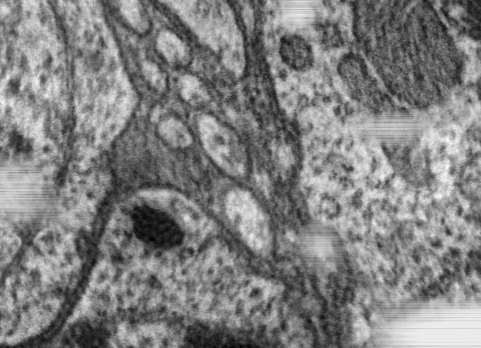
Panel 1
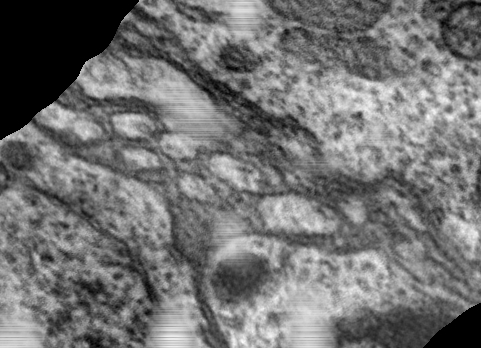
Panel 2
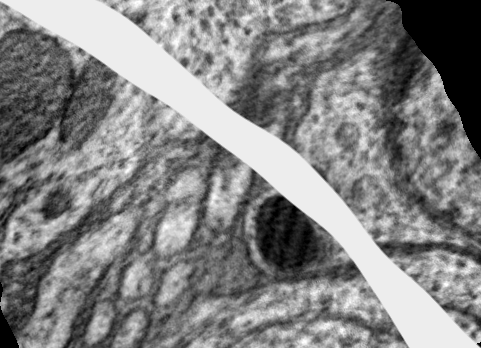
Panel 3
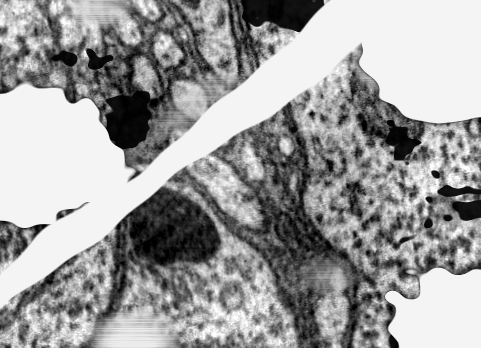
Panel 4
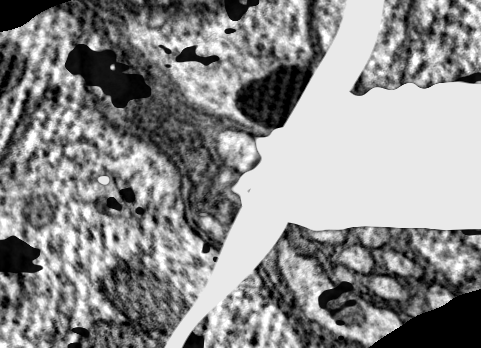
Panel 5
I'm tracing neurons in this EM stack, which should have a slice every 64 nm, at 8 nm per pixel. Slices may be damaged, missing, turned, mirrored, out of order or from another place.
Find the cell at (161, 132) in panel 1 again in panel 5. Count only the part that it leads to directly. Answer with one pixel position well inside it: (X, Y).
(371, 233)

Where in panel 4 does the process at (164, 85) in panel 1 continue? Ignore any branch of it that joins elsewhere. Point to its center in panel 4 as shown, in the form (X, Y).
(125, 27)

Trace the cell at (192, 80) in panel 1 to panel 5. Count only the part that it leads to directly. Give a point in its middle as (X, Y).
(354, 256)

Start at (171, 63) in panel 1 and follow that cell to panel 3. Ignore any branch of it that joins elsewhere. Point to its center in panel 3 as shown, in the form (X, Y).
(102, 324)

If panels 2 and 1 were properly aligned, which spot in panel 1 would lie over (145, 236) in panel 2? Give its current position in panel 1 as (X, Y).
(92, 128)

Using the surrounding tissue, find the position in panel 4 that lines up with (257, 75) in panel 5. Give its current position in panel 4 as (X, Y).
(188, 265)

